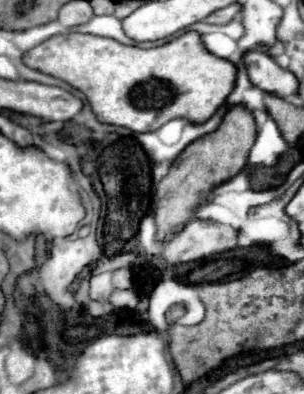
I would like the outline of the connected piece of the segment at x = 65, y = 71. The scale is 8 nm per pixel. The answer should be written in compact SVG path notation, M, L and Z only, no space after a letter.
M68 32L52 36L40 46L28 50L24 54L24 64L82 90L88 96L88 102L100 122L122 126L132 132L154 132L174 118L186 118L192 124L204 124L226 102L226 96L230 96L230 92L234 90L236 80L236 64L210 54L202 44L198 32L186 32L168 44L148 50L124 46L102 36Z

